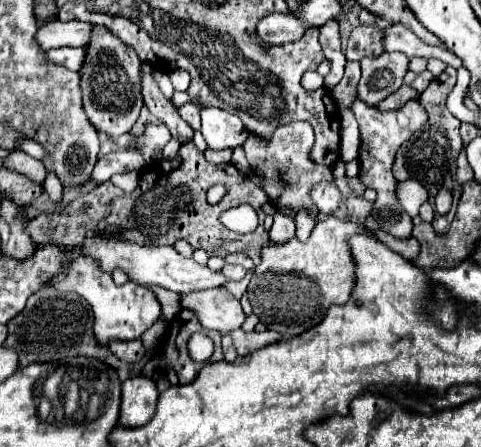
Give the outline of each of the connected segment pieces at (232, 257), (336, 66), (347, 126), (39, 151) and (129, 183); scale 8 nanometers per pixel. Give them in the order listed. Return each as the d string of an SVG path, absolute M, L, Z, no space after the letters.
M238 252L238 253L228 254L224 258L224 260L226 263L229 264L241 265L246 270L251 270L255 268L253 261L247 255L244 255L244 253Z
M331 19L319 29L319 43L325 51L325 57L331 63L331 73L325 77L325 87L333 89L341 81L345 69L345 55L341 49L341 38L337 21Z
M343 109L338 114L340 120L339 158L341 161L353 161L359 155L359 127L351 109Z
M21 139L21 141L19 141L19 145L22 151L36 159L43 160L49 157L42 145L39 145L39 143L31 139Z
M129 171L129 173L121 173L111 177L111 183L121 185L123 189L135 189L139 185L139 171Z

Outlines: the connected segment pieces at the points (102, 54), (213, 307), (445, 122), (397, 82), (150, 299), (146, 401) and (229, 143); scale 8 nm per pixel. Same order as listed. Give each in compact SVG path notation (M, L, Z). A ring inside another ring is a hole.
M97 25L95 35L89 43L87 61L81 69L81 89L83 89L83 109L97 131L103 131L111 137L129 133L139 111L143 107L141 97L141 59L137 53L123 45L121 39L111 35L105 27Z
M205 289L179 295L181 309L195 313L205 329L215 329L219 333L235 331L243 325L245 313L241 303L227 289Z
M447 67L447 71L441 77L433 79L431 85L421 93L419 101L429 111L429 121L417 133L413 133L409 143L403 143L399 147L399 151L395 155L395 163L393 163L393 175L397 181L417 179L421 185L425 185L429 189L431 205L435 205L435 195L437 195L439 187L449 187L453 191L455 203L459 199L459 189L455 183L455 161L457 161L457 155L459 155L463 143L461 143L461 135L459 135L459 121L445 107L445 99L453 89L455 79L457 79L457 69Z
M383 53L373 59L363 59L363 73L357 87L357 99L361 99L367 105L377 105L403 85L407 69L409 59L403 53Z
M75 259L75 263L67 267L67 271L59 271L59 275L55 275L55 279L49 279L45 285L59 293L73 291L91 305L95 315L93 333L101 347L109 347L111 341L139 339L161 315L161 305L147 287L133 281L127 281L125 285L115 285L111 273L103 271L99 263L95 263L95 259Z
M147 377L127 379L121 387L119 427L139 427L151 419L157 405L157 385Z
M219 107L201 109L201 133L209 149L217 149L217 151L227 147L229 149L241 147L249 137L241 119Z

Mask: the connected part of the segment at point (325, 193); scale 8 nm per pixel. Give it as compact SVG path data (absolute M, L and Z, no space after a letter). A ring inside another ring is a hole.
M317 183L311 189L311 199L319 207L321 213L331 215L339 207L339 203L341 203L341 193L339 193L335 183L321 183L321 185Z

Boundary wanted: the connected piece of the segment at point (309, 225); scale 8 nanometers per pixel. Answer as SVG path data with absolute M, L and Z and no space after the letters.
M301 208L294 219L296 224L296 237L301 242L305 242L308 239L316 224L316 219L308 214L308 209Z

